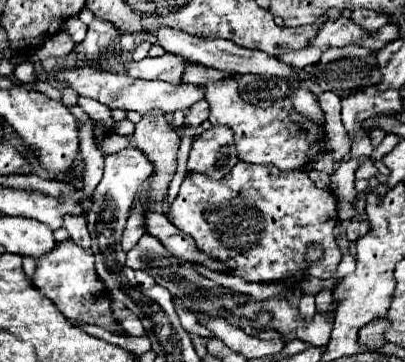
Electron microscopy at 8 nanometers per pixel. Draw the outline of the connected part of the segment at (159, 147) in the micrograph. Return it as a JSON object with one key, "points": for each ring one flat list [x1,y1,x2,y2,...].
{"points":[[150,111,142,117,140,123,136,123,136,131,132,133,132,143,150,159,150,163,154,165,154,173,148,179,148,189,144,191,144,197,148,199,150,205,162,203,168,191,168,185,176,173,176,153,180,147,180,137,178,133,166,123,166,117,162,111]]}

